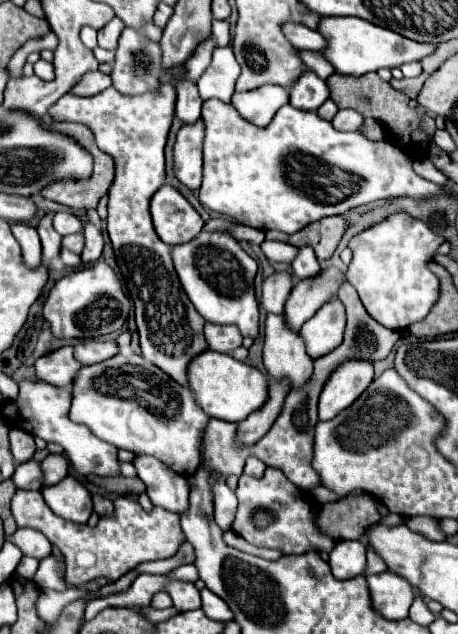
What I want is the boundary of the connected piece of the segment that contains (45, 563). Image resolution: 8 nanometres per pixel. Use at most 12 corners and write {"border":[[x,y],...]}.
{"border":[[50,555],[40,561],[34,583],[64,591],[60,563]]}

